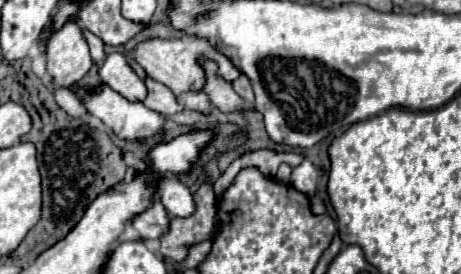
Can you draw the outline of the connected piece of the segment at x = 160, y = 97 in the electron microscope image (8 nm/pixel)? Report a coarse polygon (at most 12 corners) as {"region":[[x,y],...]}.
{"region":[[144,79],[148,97],[144,105],[156,113],[172,115],[184,109],[174,91]]}

